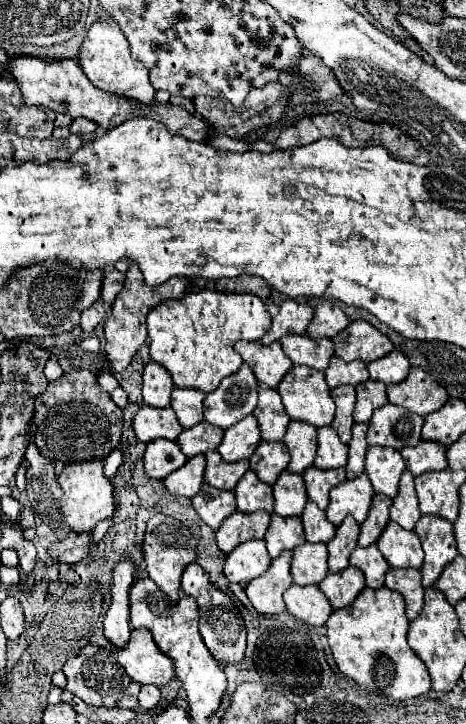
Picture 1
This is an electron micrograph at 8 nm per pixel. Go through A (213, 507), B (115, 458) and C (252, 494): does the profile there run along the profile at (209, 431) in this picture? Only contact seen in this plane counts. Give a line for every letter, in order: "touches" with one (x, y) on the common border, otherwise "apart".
A: apart
B: apart
C: apart

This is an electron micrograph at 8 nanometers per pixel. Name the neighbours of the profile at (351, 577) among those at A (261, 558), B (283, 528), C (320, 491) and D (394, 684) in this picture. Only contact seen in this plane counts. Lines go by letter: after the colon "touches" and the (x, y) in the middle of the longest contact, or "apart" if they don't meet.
A: apart
B: apart
C: apart
D: touches (352, 601)

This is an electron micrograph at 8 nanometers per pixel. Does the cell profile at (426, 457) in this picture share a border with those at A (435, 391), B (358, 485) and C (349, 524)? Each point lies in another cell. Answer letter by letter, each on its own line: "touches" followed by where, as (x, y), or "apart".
A: apart
B: apart
C: apart

